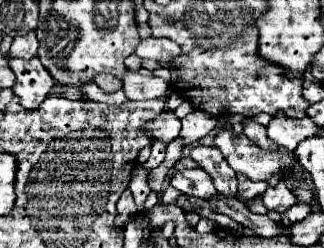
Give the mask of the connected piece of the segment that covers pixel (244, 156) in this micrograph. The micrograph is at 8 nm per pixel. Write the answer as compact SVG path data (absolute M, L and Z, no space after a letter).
M221 129L213 145L223 153L225 161L235 173L247 175L251 181L267 181L275 185L285 173L291 173L295 155L287 149L263 151L243 133L235 135L231 129Z

